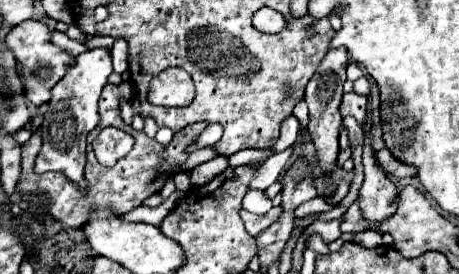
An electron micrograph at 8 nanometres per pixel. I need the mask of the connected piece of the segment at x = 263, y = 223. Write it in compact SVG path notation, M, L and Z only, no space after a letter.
M281 206L277 208L271 208L267 214L251 214L247 210L241 210L241 220L245 222L245 228L251 236L259 236L265 228L269 228L273 222L277 222L277 218L281 216Z

